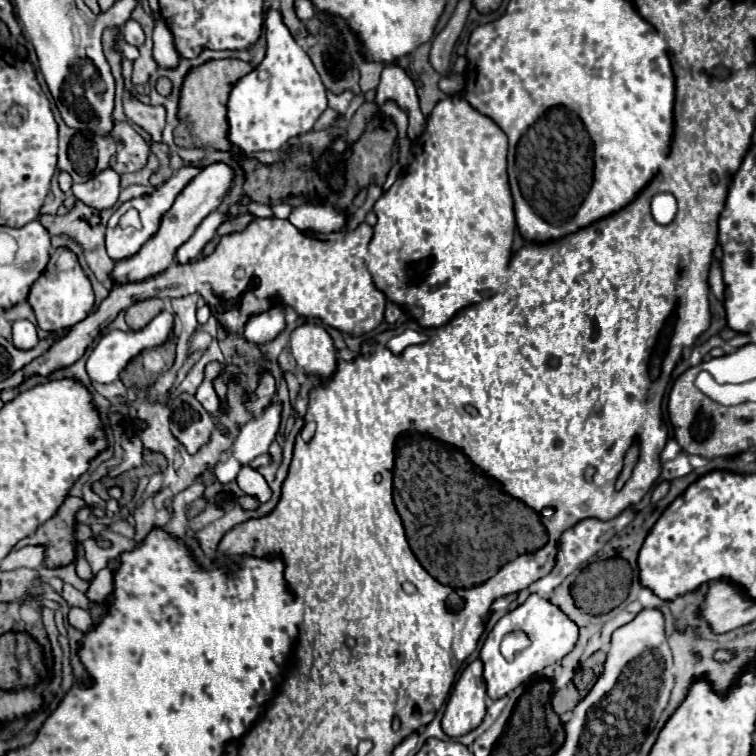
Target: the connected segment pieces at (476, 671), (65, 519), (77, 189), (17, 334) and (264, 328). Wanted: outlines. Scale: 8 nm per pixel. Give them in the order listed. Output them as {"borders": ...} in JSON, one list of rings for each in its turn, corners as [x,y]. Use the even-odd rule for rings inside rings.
{"borders":[[[[474,660],[460,674],[444,716],[442,730],[450,738],[464,736],[478,728],[486,716],[486,682],[482,676],[482,662]]],[[[68,496],[54,518],[44,522],[32,536],[18,542],[18,546],[44,546],[44,562],[48,568],[60,568],[74,562],[74,530],[76,530],[76,514],[84,508],[86,502],[82,498]]],[[[112,168],[98,172],[88,182],[74,184],[72,194],[80,202],[84,202],[96,210],[112,208],[118,202],[118,194],[120,194],[120,174],[114,172]]],[[[16,320],[12,324],[12,336],[14,336],[14,346],[28,350],[34,348],[38,344],[38,336],[36,336],[36,326],[28,320]]],[[[274,304],[268,312],[260,312],[260,314],[252,316],[252,320],[248,320],[244,336],[248,342],[262,344],[262,342],[276,338],[284,330],[284,326],[286,326],[284,306]]]]}

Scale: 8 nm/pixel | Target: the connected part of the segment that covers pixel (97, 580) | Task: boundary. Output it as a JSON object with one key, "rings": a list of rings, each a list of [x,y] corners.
{"rings":[[[104,568],[100,570],[92,580],[90,580],[90,588],[86,592],[88,600],[92,602],[104,602],[114,590],[114,576],[112,576],[112,570]]]}

